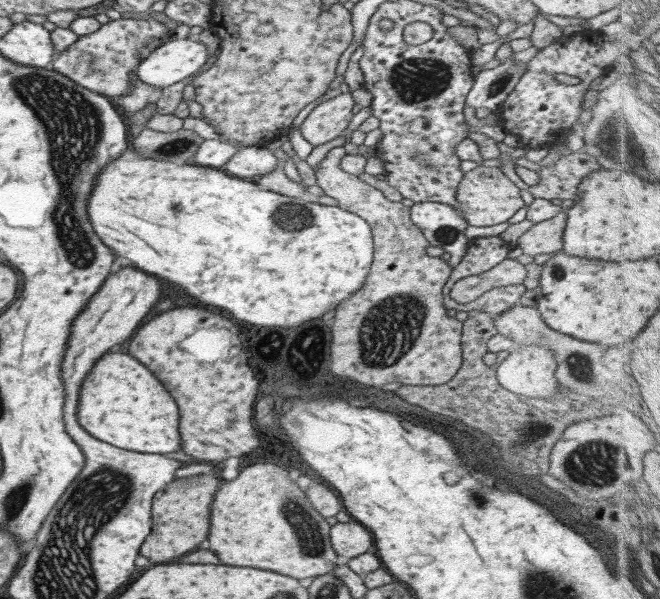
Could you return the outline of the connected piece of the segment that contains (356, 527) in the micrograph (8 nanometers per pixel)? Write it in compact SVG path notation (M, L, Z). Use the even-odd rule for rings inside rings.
M354 520L334 524L329 533L331 547L344 561L373 550L374 538L371 531Z

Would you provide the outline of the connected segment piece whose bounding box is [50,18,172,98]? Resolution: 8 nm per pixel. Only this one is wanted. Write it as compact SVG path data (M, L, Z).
M154 19L111 20L92 34L78 37L74 44L52 61L50 68L67 76L76 86L83 86L107 98L132 94L140 82L138 76L137 80L130 80L131 74L138 71L141 62L145 61L153 50L170 40L170 32Z

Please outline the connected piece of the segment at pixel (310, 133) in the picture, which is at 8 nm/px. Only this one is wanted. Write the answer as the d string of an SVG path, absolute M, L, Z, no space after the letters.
M341 93L317 104L300 126L300 134L314 147L340 136L352 120L354 100L351 93Z

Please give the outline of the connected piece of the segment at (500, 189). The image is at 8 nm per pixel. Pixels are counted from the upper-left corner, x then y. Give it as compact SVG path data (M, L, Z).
M484 165L464 173L457 188L456 198L458 209L463 213L467 223L472 226L502 224L524 206L524 201L520 197L520 189L506 177L502 169Z

